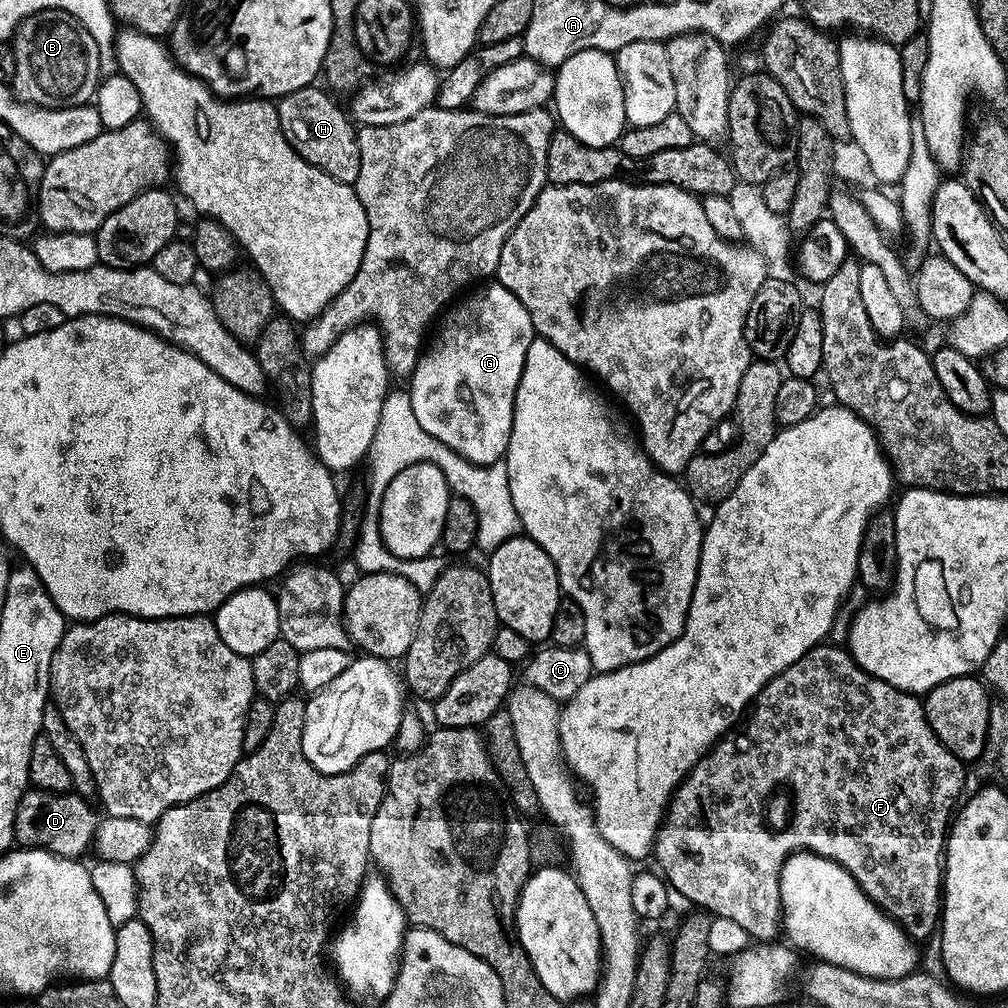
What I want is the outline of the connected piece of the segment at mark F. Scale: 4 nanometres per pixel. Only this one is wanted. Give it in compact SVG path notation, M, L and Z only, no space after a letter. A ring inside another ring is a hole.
M821 642L815 648L798 658L786 670L782 670L765 688L756 695L751 705L752 717L744 724L744 736L737 740L724 738L719 741L685 776L667 805L660 830L656 834L654 857L660 863L662 873L669 889L680 896L685 896L697 909L713 917L730 918L746 930L749 938L756 942L772 942L781 935L782 913L780 911L780 871L794 852L816 852L828 860L838 862L853 878L859 882L860 889L874 901L877 908L883 908L913 940L923 942L932 931L937 931L942 920L942 881L944 879L944 857L946 841L950 831L950 821L954 809L961 799L960 791L964 788L964 768L962 761L934 734L930 722L924 713L924 705L919 695L903 692L868 672L864 672L843 647L835 648L829 642ZM779 784L788 784L792 791L792 821L781 832L767 832L760 811L764 808L764 799Z

